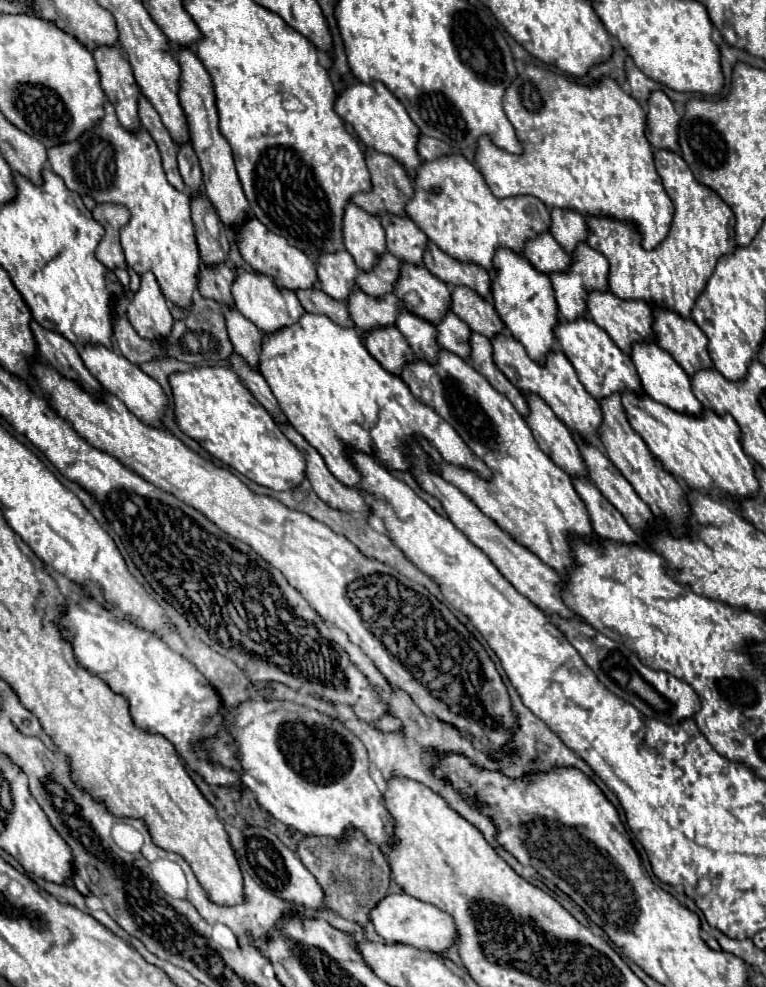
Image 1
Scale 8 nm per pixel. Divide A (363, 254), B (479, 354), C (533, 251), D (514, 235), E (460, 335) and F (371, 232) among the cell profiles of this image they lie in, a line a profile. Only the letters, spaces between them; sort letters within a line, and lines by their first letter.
A F
B
C
D
E

